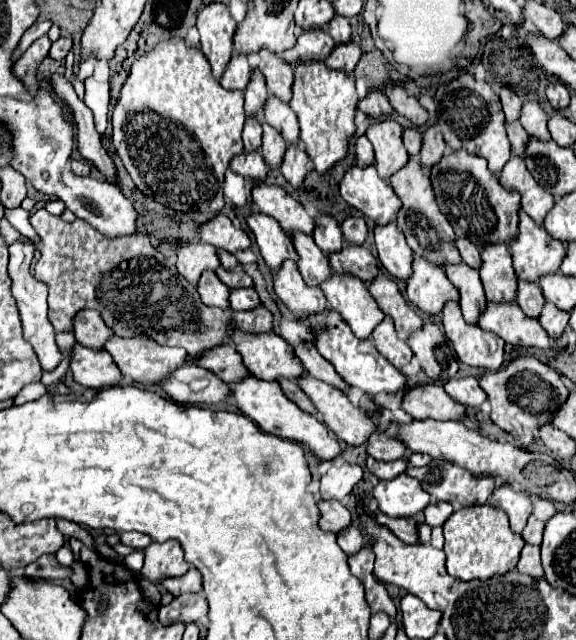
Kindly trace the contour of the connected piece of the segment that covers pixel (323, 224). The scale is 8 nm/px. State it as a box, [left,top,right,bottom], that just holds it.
[314,214,344,254]

